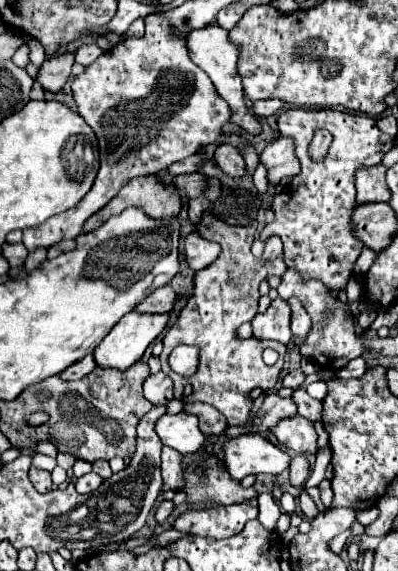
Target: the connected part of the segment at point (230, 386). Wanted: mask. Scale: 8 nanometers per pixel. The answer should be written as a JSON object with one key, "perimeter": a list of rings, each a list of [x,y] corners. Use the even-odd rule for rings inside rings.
{"perimeter":[[[207,211],[201,221],[195,225],[195,233],[199,233],[203,239],[215,241],[221,245],[219,257],[205,269],[197,271],[193,277],[193,295],[189,297],[187,305],[181,309],[177,321],[169,327],[169,331],[163,337],[163,353],[161,353],[161,365],[163,373],[169,375],[175,383],[175,399],[187,403],[187,401],[205,401],[219,409],[219,413],[225,415],[229,425],[245,425],[251,417],[253,399],[249,397],[249,391],[255,387],[271,389],[281,373],[283,357],[287,347],[283,343],[275,341],[257,341],[257,339],[241,339],[237,335],[237,329],[251,321],[257,313],[257,301],[259,301],[259,283],[269,273],[282,276],[287,270],[283,261],[283,254],[271,263],[263,263],[263,259],[255,257],[251,253],[251,243],[255,239],[257,221],[251,221],[247,227],[233,227],[225,221],[217,219],[211,211]],[[177,345],[195,345],[199,347],[199,367],[197,373],[191,377],[177,375],[167,359],[169,353]],[[271,347],[279,353],[279,361],[275,365],[263,363],[263,351]]]}

